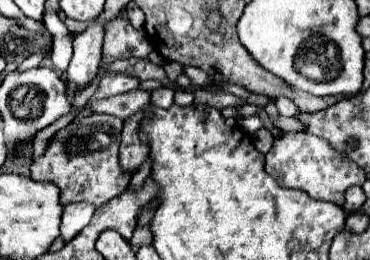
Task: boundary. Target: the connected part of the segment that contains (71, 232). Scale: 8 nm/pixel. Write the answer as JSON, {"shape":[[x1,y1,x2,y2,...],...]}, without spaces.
{"shape":[[73,202,63,208,61,218,61,236,65,242,69,242,81,228,85,228,91,222,91,216,95,212,93,204,87,202]]}

